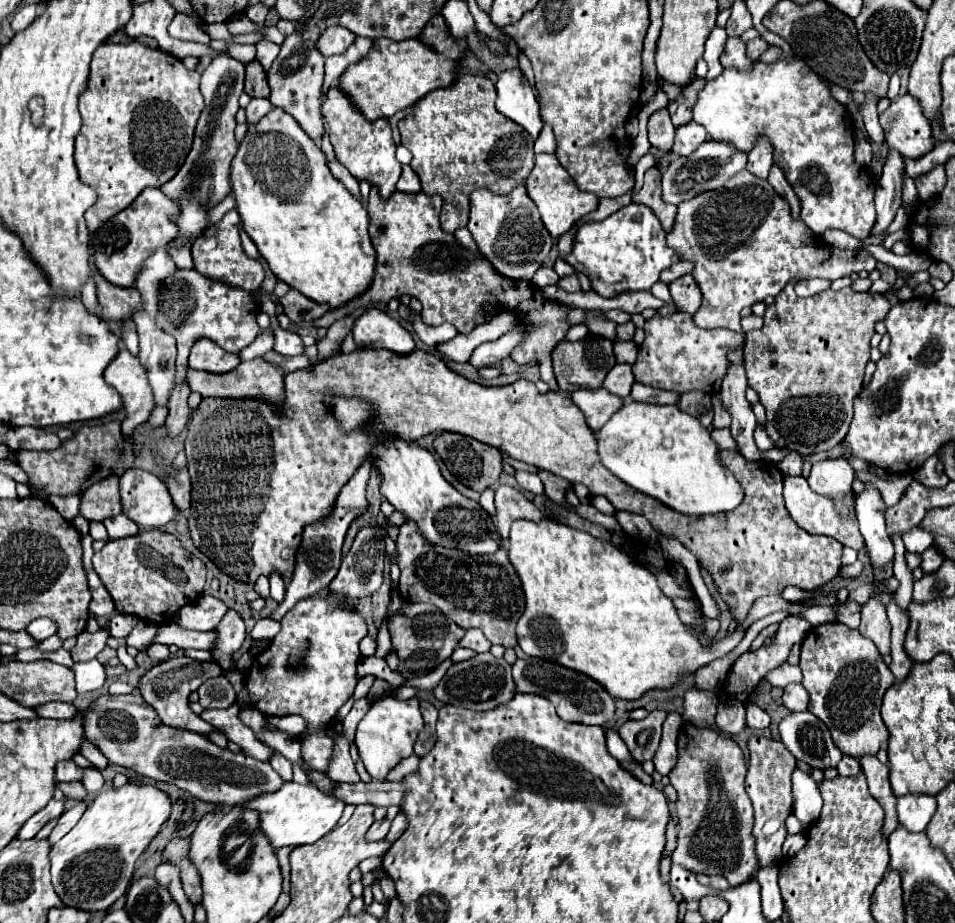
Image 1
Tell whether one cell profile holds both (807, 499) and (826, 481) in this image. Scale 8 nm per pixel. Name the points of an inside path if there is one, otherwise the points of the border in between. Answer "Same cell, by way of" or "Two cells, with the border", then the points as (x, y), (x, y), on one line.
Two cells, with the border (809, 484), (811, 490), (814, 490), (817, 494), (833, 498), (836, 509), (840, 512), (840, 517), (855, 514)

